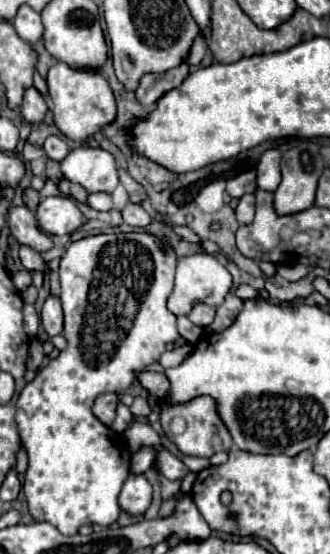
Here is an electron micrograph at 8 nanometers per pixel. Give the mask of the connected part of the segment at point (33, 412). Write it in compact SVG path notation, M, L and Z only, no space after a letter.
M146 231L90 235L72 241L60 259L60 299L64 307L64 337L68 339L68 349L38 371L36 379L24 387L16 403L16 423L30 459L24 479L30 515L36 521L52 523L64 535L76 535L78 527L92 523L108 527L120 515L118 493L130 473L130 449L126 439L102 425L90 409L98 395L126 391L132 385L136 371L156 363L166 351L166 343L176 343L180 339L176 315L166 307L166 299L174 285L174 271L174 249L162 249L160 239Z

